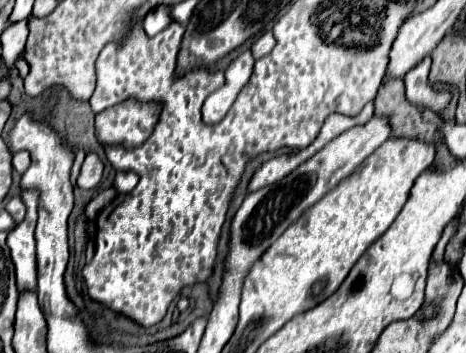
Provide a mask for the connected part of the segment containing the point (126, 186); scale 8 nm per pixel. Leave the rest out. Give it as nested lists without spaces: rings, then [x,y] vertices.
[[[117,172],[117,176],[115,176],[115,188],[119,192],[133,190],[137,186],[137,182],[139,182],[139,176],[135,172]]]

